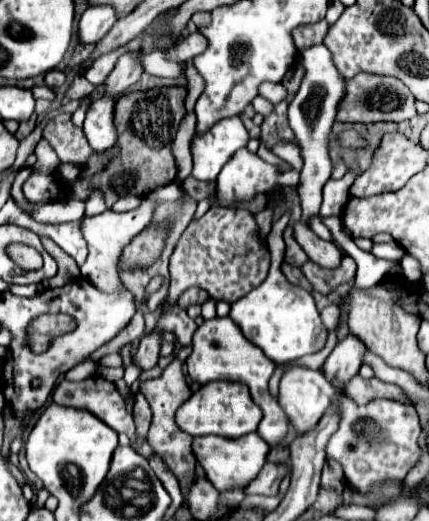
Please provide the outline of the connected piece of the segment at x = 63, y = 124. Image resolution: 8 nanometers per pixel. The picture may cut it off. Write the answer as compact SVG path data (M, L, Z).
M57 115L51 119L43 131L43 137L51 143L61 163L83 165L85 159L93 153L83 131L71 123L71 115Z

